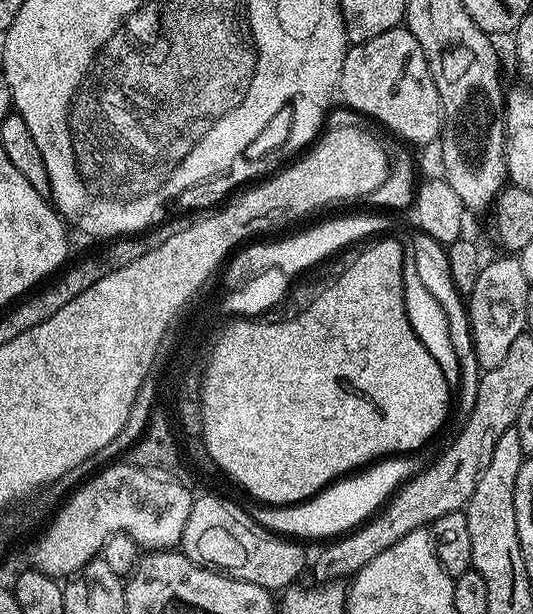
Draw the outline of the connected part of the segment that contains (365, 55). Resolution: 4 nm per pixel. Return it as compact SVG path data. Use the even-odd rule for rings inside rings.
M397 27L390 31L382 31L382 35L374 35L361 45L352 45L342 63L342 75L338 86L339 96L344 96L343 104L350 109L363 113L373 122L381 121L390 134L409 146L428 145L439 142L444 127L444 108L438 95L438 87L434 87L434 75L430 75L430 67L426 63L426 55L414 39L414 35L406 27Z

